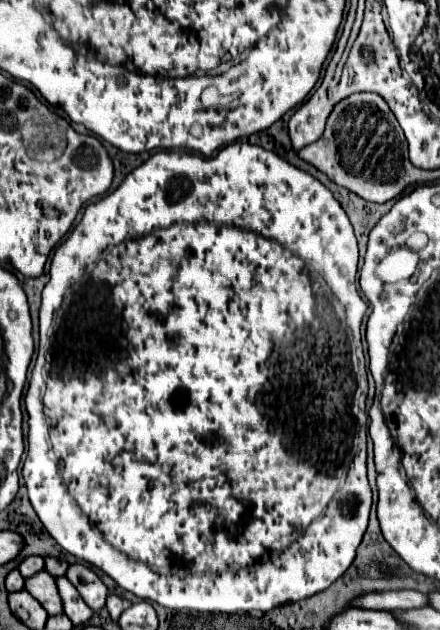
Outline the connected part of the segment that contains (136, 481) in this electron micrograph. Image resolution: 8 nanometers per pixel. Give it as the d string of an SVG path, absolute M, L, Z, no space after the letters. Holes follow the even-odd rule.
M247 141L228 144L212 158L182 152L156 152L142 166L132 170L114 192L88 204L80 224L58 246L52 258L50 282L70 282L70 286L52 316L48 348L34 366L30 390L26 394L30 438L22 474L30 502L48 534L66 552L104 570L124 590L172 610L226 614L272 610L286 602L310 598L340 578L356 556L370 514L370 486L366 478L368 380L361 342L361 324L368 304L359 291L358 262L359 249L352 224L332 192L308 172ZM88 268L94 270L90 274L94 274L98 290L92 288L92 292L86 290L86 294L82 294L74 284ZM98 302L102 310L100 316L78 316L78 320L74 320L74 314L96 314Z

